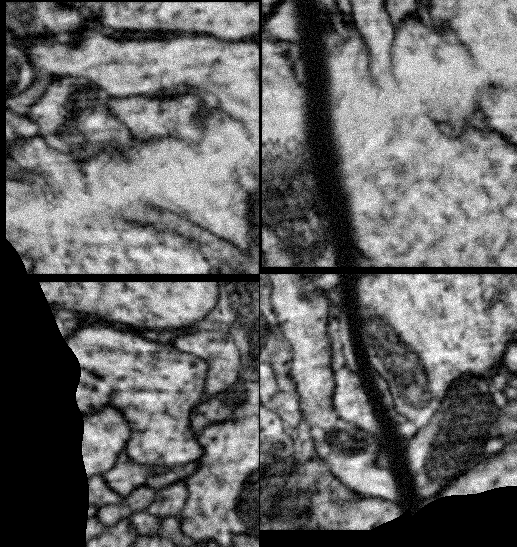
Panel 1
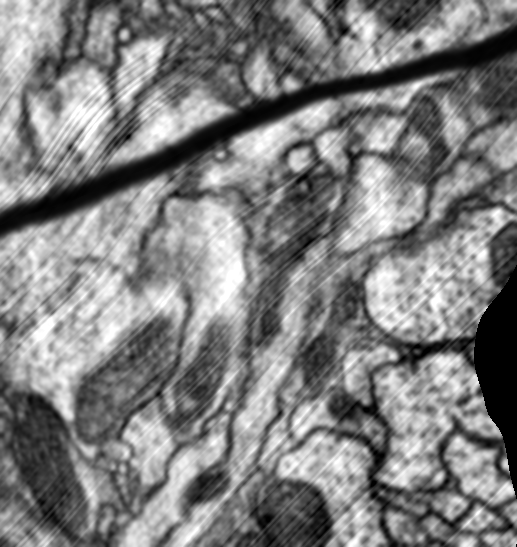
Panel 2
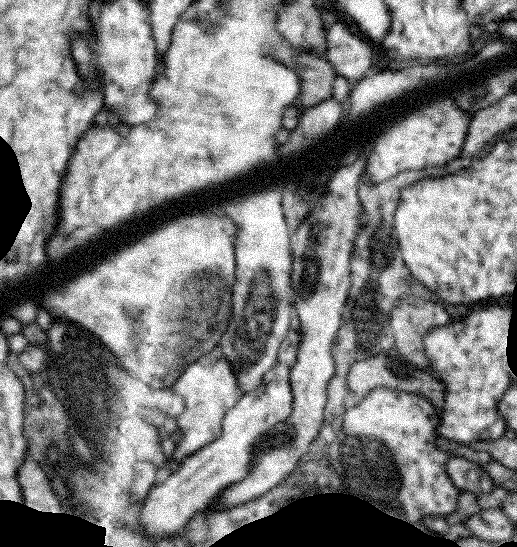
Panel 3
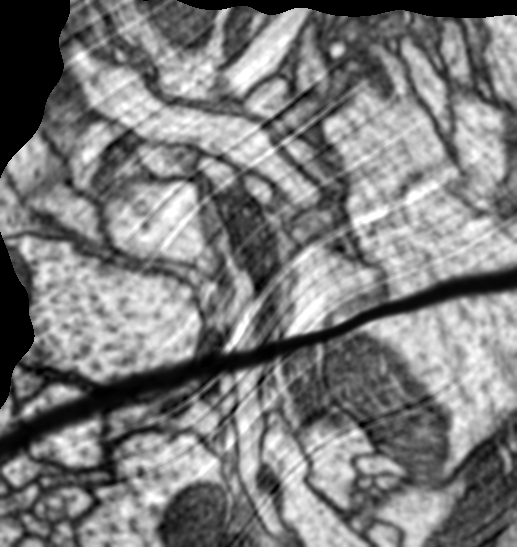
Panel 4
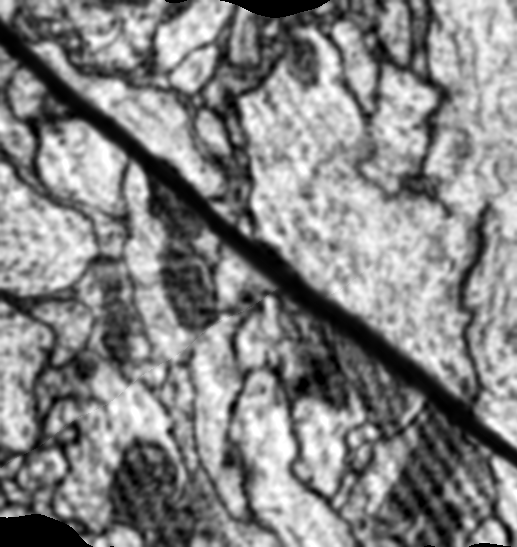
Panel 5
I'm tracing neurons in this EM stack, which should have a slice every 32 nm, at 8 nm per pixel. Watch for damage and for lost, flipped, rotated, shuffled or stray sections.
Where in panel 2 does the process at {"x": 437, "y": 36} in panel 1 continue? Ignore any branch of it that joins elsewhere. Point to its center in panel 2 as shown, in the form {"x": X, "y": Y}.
{"x": 68, "y": 126}

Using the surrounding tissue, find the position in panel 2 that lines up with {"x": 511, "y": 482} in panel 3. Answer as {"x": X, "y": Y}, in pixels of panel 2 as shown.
{"x": 449, "y": 535}

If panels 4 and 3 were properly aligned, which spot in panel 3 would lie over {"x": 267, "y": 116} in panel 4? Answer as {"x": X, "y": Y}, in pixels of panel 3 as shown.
{"x": 354, "y": 73}

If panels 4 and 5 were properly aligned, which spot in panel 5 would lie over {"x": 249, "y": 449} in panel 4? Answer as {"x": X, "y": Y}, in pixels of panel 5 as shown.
{"x": 213, "y": 413}

